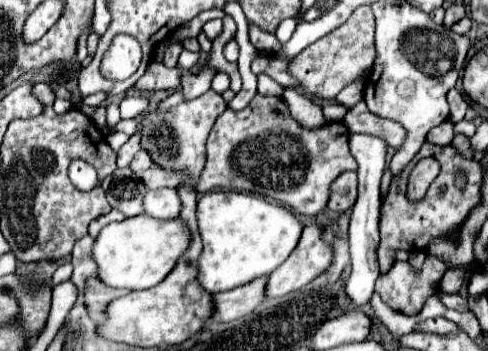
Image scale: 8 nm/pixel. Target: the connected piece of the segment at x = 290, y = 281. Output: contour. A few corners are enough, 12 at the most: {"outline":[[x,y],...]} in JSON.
{"outline":[[324,224],[304,226],[268,276],[270,298],[304,288],[332,264]]}

